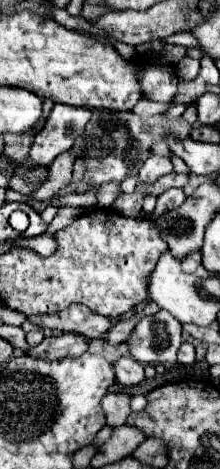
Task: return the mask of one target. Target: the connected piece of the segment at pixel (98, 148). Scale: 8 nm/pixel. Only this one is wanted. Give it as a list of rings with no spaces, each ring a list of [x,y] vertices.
[[[93,110],[91,124],[87,124],[85,134],[79,136],[79,140],[75,140],[75,146],[73,146],[73,152],[77,154],[77,158],[83,158],[87,164],[87,172],[85,172],[87,182],[81,180],[75,186],[75,192],[77,194],[83,192],[89,184],[97,188],[103,182],[111,182],[111,180],[121,182],[127,176],[135,176],[149,156],[153,156],[153,154],[171,156],[171,152],[165,144],[167,134],[187,138],[189,132],[191,132],[191,126],[183,118],[167,120],[163,114],[157,114],[151,118],[139,118],[133,112]]]

